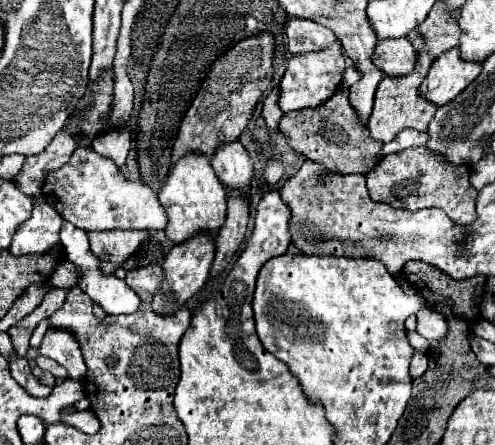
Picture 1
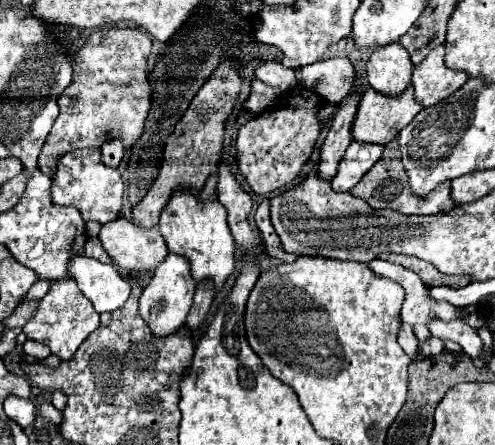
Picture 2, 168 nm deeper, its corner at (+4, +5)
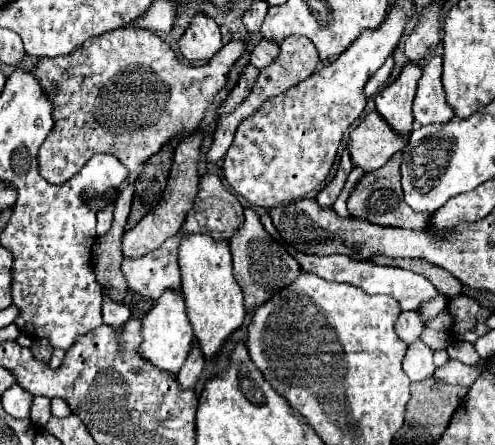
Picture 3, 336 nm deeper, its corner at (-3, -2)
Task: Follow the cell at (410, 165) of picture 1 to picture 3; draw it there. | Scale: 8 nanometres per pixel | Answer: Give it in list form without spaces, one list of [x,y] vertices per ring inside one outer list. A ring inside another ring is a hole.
[[[397,152],[385,166],[381,166],[375,172],[365,174],[357,186],[353,188],[353,192],[349,194],[347,200],[347,210],[353,218],[361,218],[367,220],[371,224],[379,224],[379,226],[389,226],[389,228],[409,228],[409,230],[423,230],[427,226],[427,220],[431,216],[419,216],[415,212],[411,212],[411,208],[407,208],[405,200],[403,200],[403,190],[401,190],[401,152]]]

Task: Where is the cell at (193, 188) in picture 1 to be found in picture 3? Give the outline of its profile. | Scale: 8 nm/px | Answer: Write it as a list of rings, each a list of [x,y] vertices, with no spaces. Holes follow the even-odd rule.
[[[191,234],[181,240],[179,266],[183,278],[183,298],[187,304],[187,318],[193,326],[197,344],[207,360],[213,360],[227,338],[243,324],[245,306],[243,292],[235,284],[231,268],[231,252],[227,242],[217,242],[205,234]]]

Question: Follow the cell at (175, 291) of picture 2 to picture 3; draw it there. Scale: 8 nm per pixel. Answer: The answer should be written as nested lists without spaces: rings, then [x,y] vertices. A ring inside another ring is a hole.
[[[165,292],[157,304],[151,308],[149,314],[145,314],[143,318],[143,342],[139,346],[139,356],[153,364],[155,368],[171,374],[171,376],[177,376],[189,350],[191,350],[191,344],[193,344],[193,332],[191,332],[191,324],[187,322],[187,310],[185,310],[185,304],[183,304],[183,294],[175,294],[175,292]]]

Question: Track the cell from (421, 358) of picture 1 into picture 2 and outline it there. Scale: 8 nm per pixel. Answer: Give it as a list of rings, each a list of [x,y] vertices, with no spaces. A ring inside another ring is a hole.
[[[402,323],[400,335],[398,335],[398,343],[400,343],[400,347],[404,349],[404,353],[406,353],[410,359],[414,359],[414,357],[418,355],[418,339],[416,339],[416,335],[414,335],[414,331],[412,331],[410,325],[404,325],[404,323]]]

